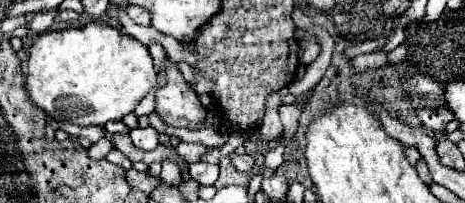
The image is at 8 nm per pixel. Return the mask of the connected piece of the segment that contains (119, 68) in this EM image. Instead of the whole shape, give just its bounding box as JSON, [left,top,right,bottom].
[25,22,157,126]

